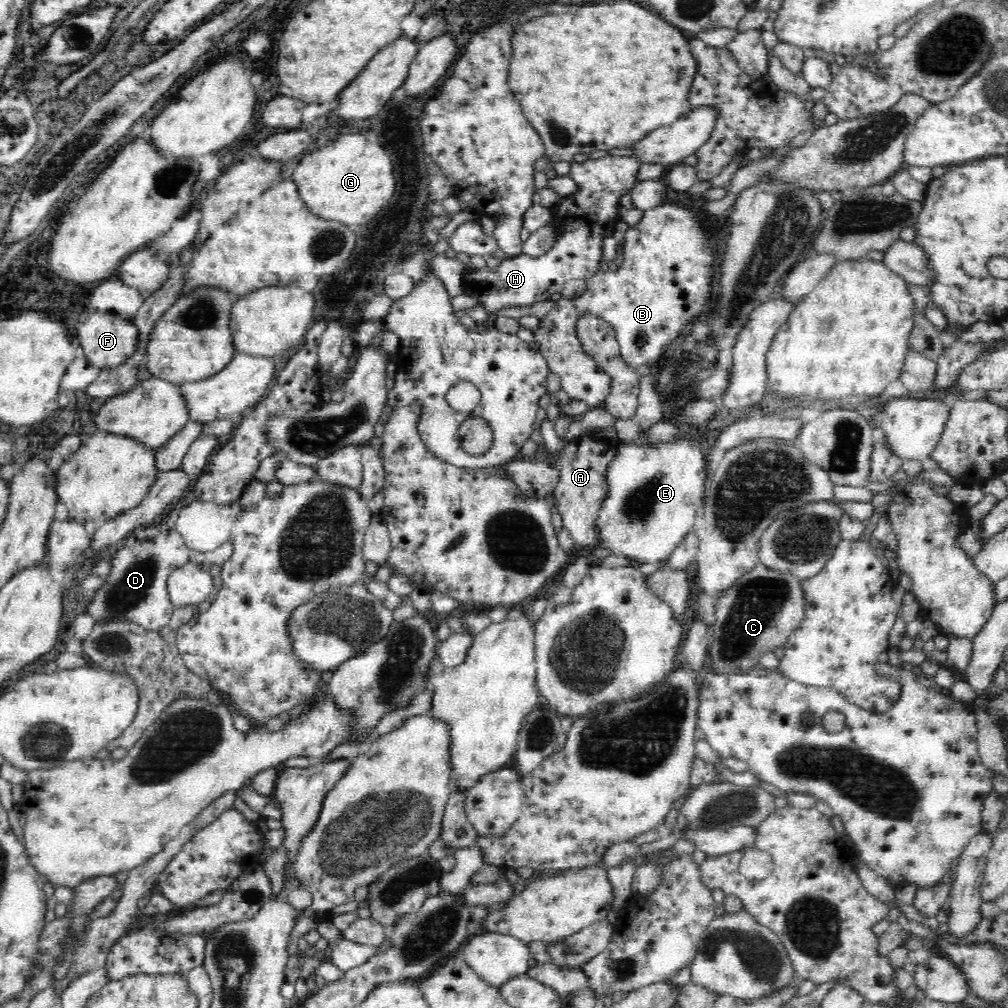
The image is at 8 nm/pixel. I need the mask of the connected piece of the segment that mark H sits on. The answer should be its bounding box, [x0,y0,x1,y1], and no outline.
[461,156,639,319]

